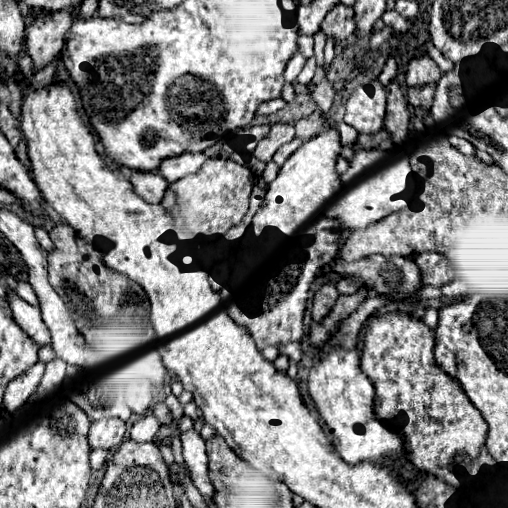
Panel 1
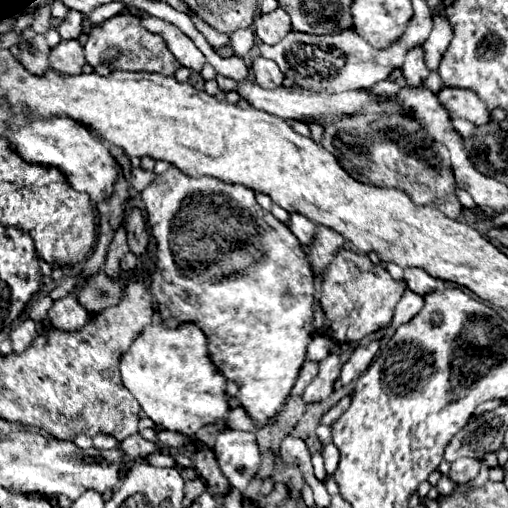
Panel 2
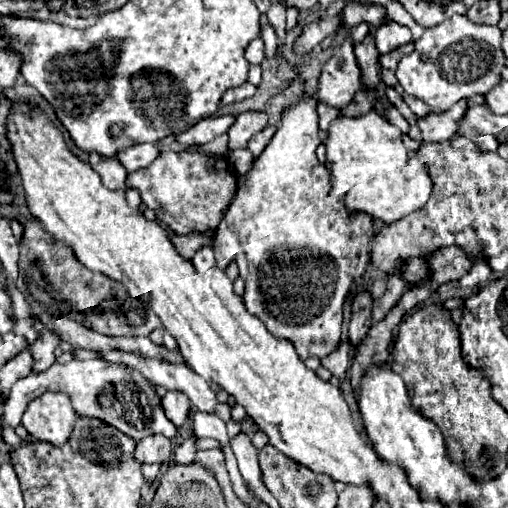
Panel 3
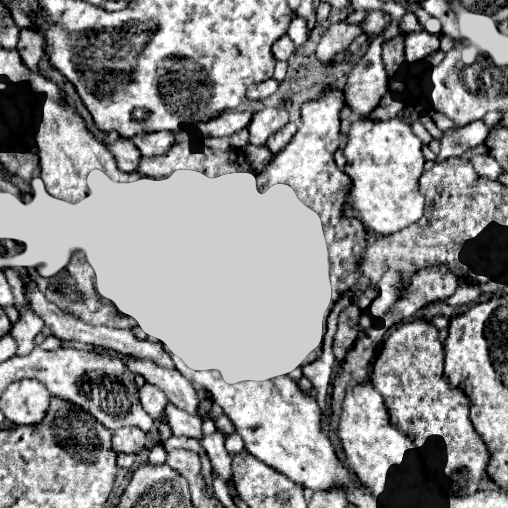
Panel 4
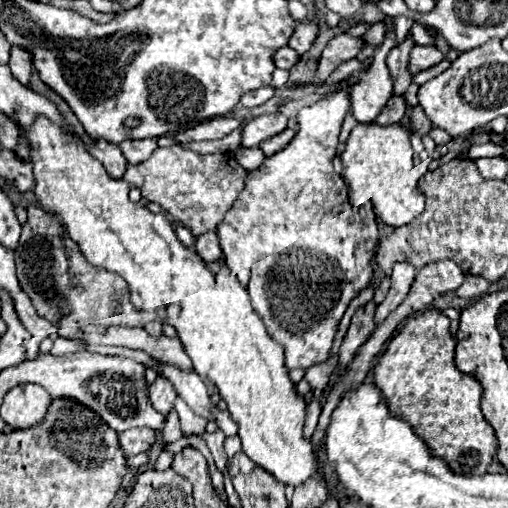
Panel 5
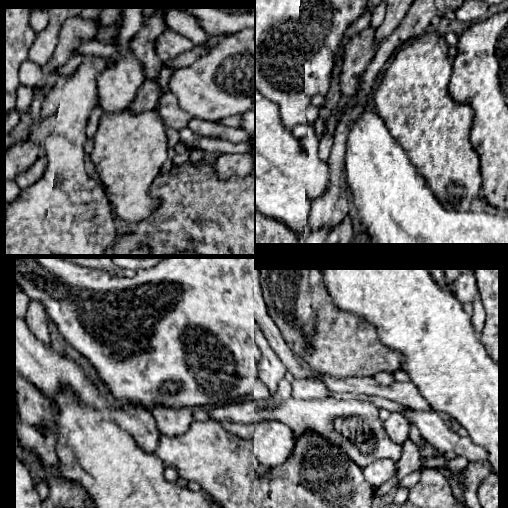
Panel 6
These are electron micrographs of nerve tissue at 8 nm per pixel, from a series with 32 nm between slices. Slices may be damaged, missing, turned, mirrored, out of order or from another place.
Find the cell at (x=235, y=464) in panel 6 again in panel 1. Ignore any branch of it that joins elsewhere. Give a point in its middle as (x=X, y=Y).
(x=219, y=197)

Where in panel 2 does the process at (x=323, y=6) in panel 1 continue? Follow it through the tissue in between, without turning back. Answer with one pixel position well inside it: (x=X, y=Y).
(x=338, y=507)

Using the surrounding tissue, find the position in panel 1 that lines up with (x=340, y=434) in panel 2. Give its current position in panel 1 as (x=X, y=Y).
(x=278, y=83)

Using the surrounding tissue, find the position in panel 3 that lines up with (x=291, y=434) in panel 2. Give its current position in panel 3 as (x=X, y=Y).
(x=284, y=88)

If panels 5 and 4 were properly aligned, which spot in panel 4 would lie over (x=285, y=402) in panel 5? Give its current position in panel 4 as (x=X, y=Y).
(x=290, y=401)

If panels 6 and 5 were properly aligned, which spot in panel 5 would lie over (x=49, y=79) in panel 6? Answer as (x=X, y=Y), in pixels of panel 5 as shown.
(x=308, y=62)

